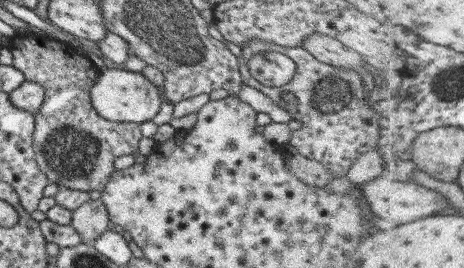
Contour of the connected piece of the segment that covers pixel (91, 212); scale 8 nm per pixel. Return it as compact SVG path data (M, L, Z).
M89 199L72 211L69 224L79 233L82 243L90 243L107 229L107 210L99 199Z

